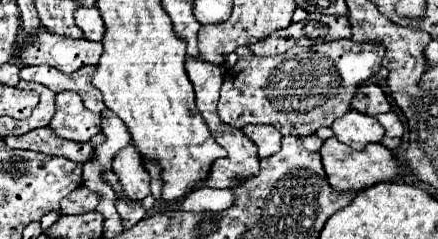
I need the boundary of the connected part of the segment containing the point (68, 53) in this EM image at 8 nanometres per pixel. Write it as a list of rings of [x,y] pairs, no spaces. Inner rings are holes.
[[[39,31],[31,39],[23,39],[19,45],[19,63],[21,65],[51,65],[63,73],[73,73],[83,65],[97,65],[99,55],[103,53],[101,43],[93,43],[87,39],[71,39],[61,35],[51,35],[49,31]]]

